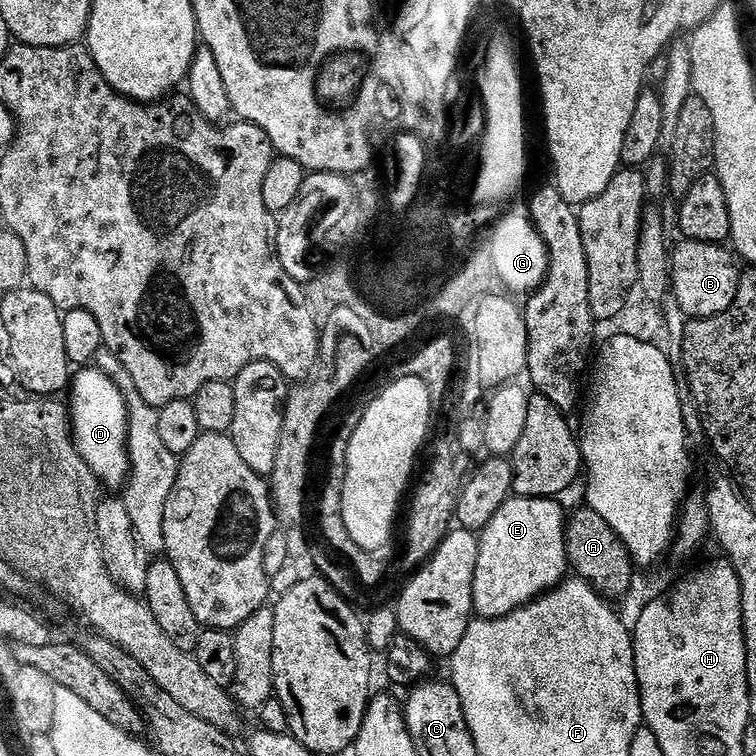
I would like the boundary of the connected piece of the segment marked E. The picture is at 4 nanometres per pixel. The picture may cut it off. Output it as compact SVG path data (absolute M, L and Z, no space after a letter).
M513 495L479 533L478 566L474 570L472 587L472 607L479 619L497 620L518 610L523 604L531 604L569 575L568 543L564 533L566 511L560 503L556 498Z

